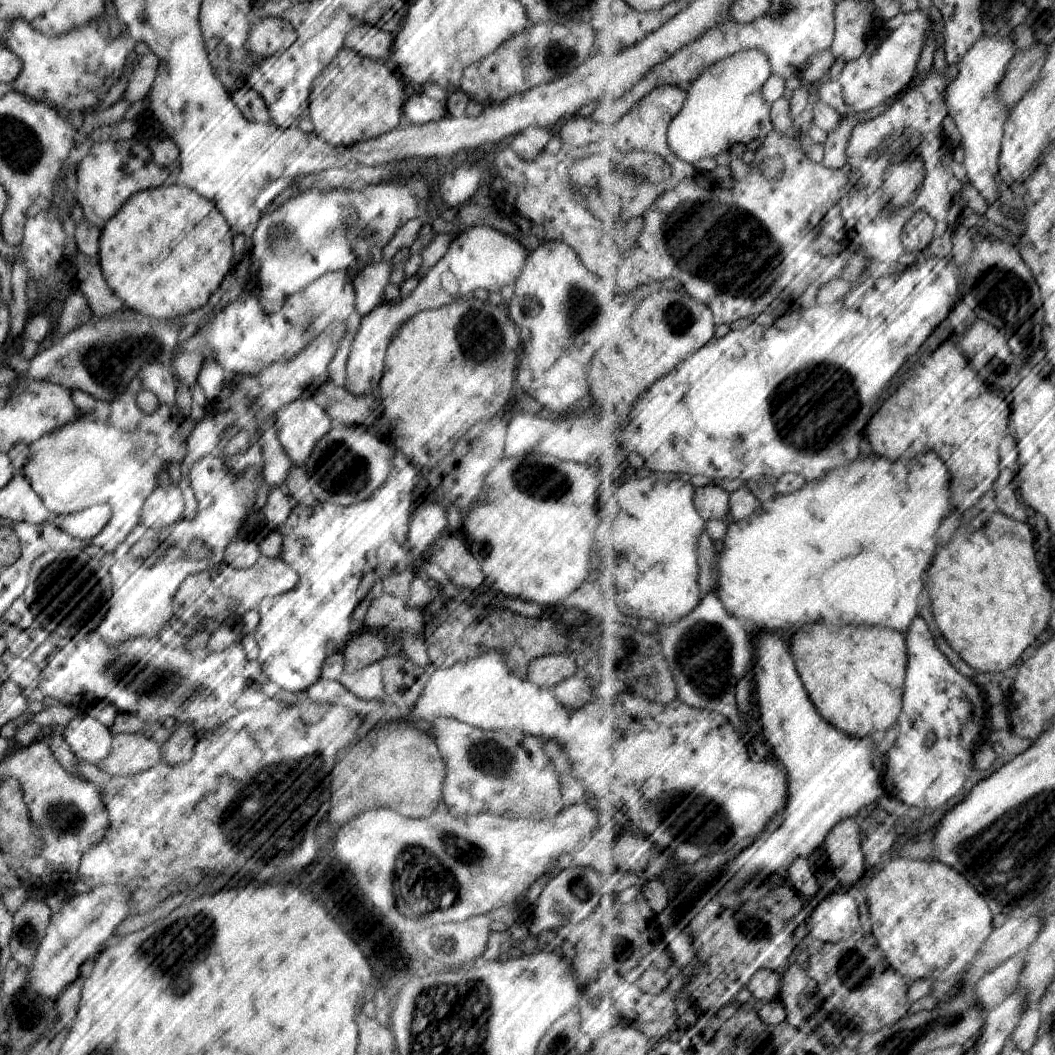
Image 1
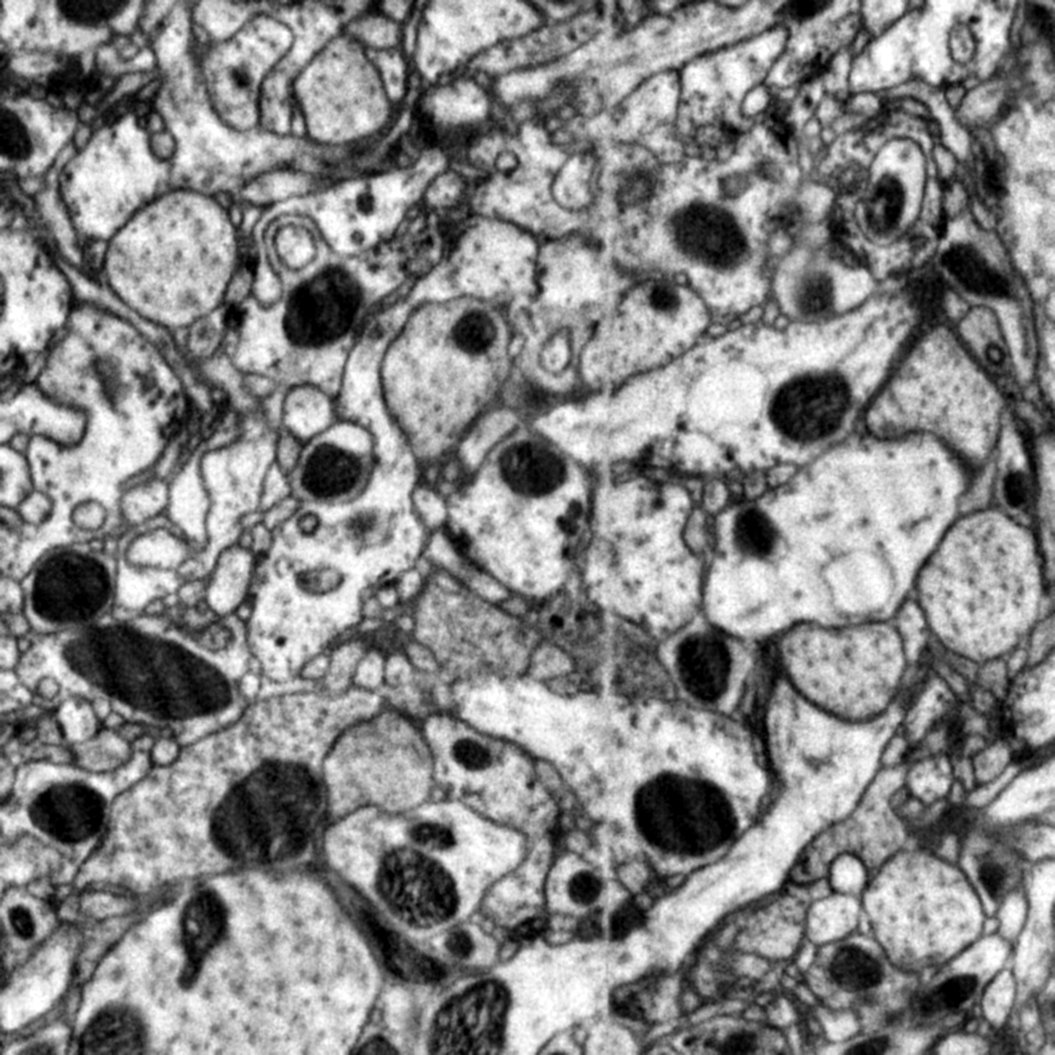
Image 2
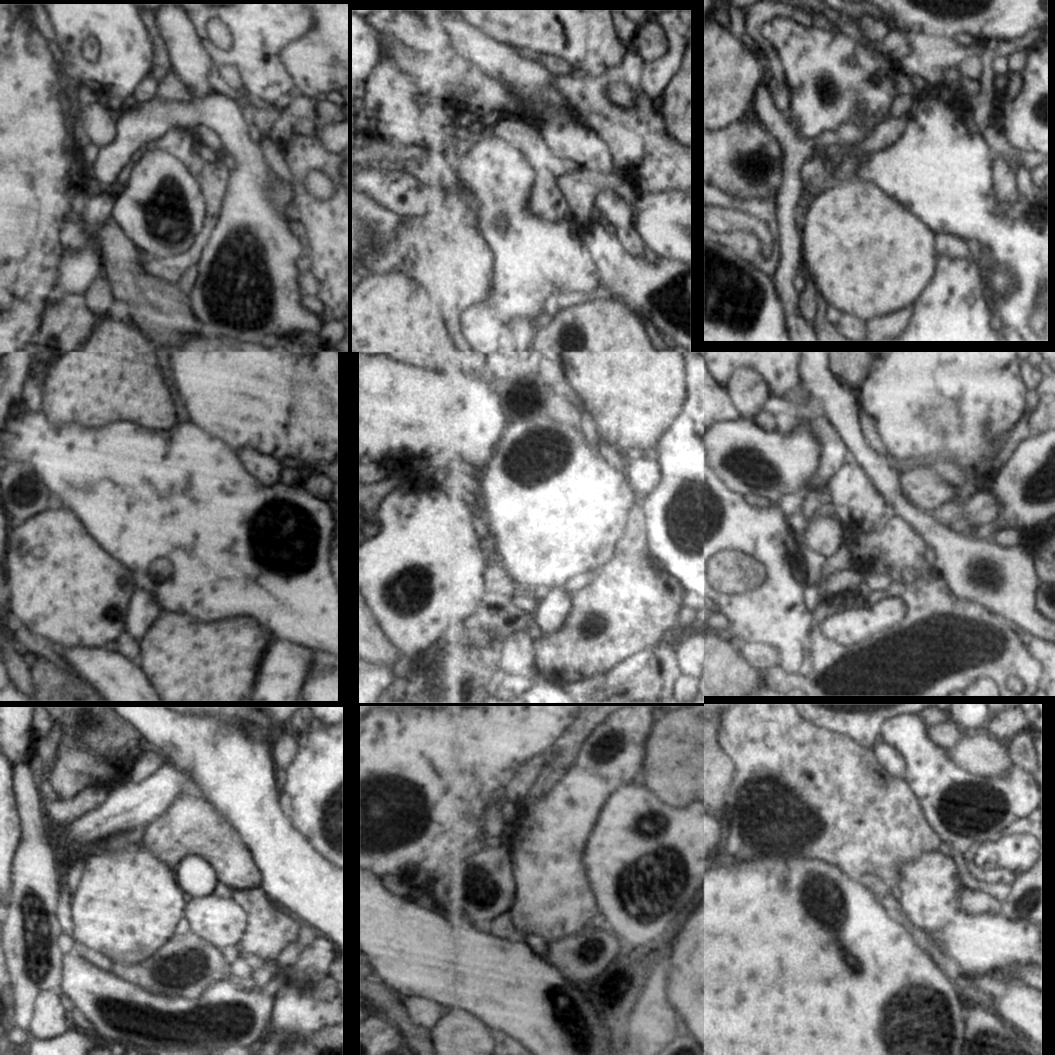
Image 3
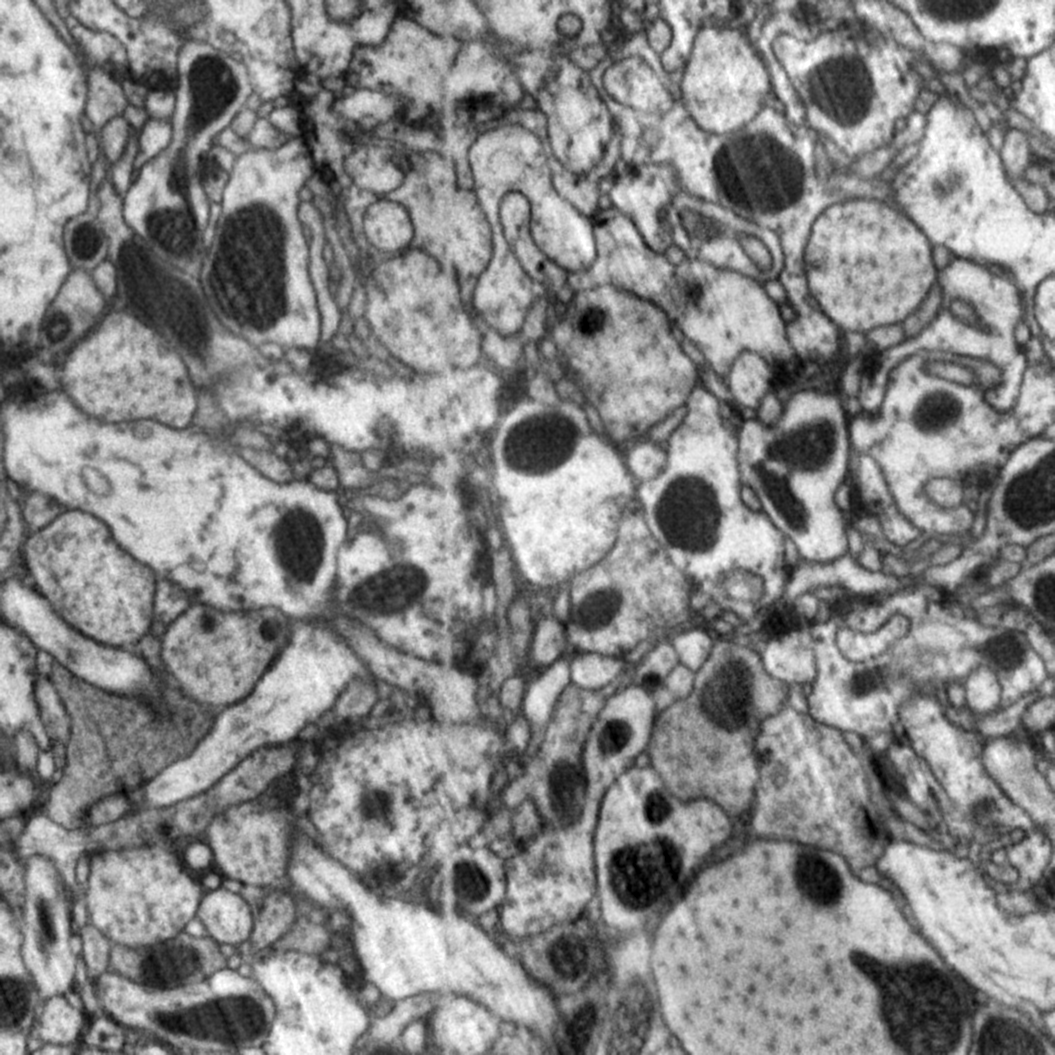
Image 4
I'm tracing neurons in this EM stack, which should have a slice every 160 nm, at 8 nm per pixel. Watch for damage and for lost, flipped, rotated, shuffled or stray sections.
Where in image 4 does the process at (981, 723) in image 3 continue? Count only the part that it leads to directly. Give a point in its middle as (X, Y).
(985, 690)

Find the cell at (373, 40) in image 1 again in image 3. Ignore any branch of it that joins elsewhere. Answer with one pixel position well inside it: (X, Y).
(652, 40)

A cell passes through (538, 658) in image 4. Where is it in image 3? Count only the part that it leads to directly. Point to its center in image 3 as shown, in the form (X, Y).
(555, 608)

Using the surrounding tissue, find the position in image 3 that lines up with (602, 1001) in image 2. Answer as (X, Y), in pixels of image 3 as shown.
(460, 1003)

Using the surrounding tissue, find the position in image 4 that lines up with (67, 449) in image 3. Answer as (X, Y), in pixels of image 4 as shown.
(81, 451)

